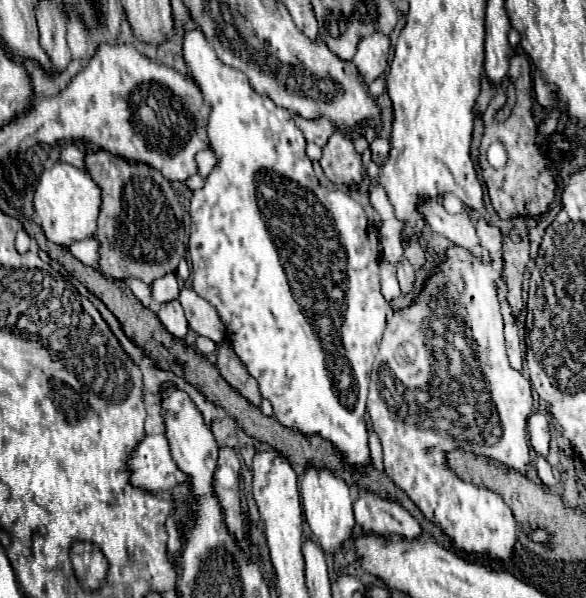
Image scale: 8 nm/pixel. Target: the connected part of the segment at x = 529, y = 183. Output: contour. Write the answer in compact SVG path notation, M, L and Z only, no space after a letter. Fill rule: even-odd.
M518 52L512 56L510 60L510 72L508 72L510 78L514 78L514 90L516 90L516 104L512 108L512 114L504 120L504 122L498 122L494 118L490 118L488 114L484 114L484 136L482 136L482 144L480 144L480 168L482 168L482 176L484 176L484 182L488 186L488 192L490 192L490 200L492 200L492 206L494 210L498 212L500 218L512 218L512 216L538 216L542 212L548 210L548 204L554 200L554 176L556 176L556 170L548 170L548 158L542 154L540 150L540 142L538 140L538 132L536 132L536 126L534 126L534 118L532 118L532 76L530 76L530 62L528 62L528 56ZM494 140L500 140L508 152L508 162L504 168L500 170L494 170L488 160L486 160L486 150L488 146L494 142Z

